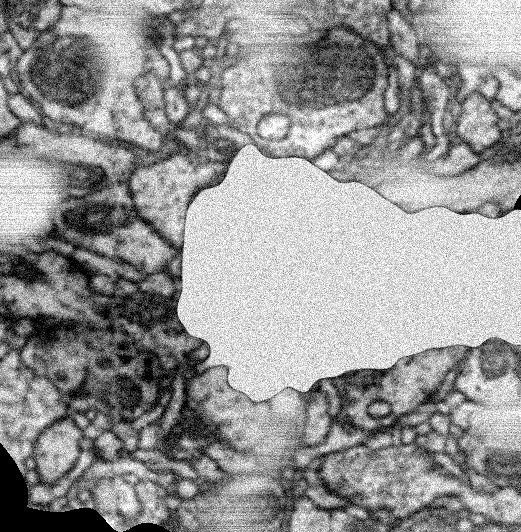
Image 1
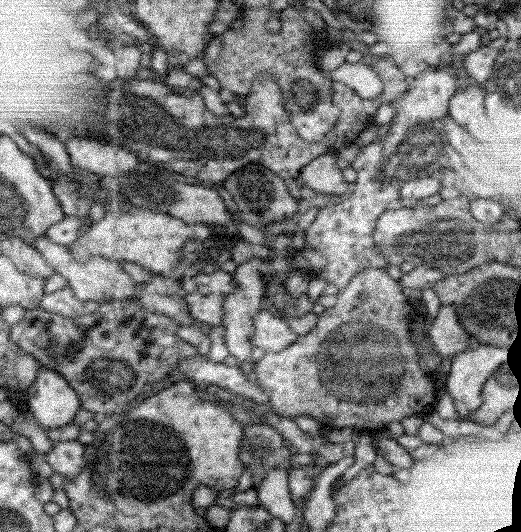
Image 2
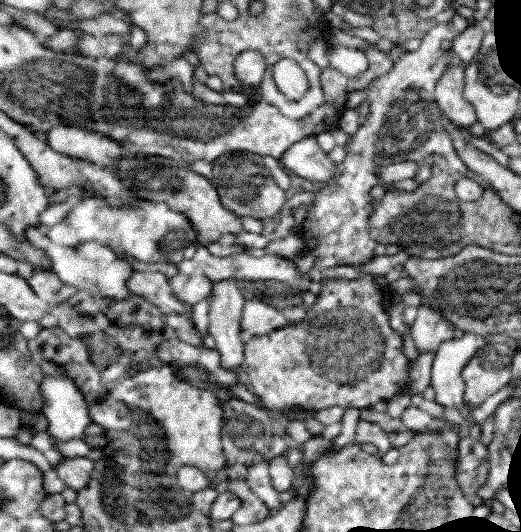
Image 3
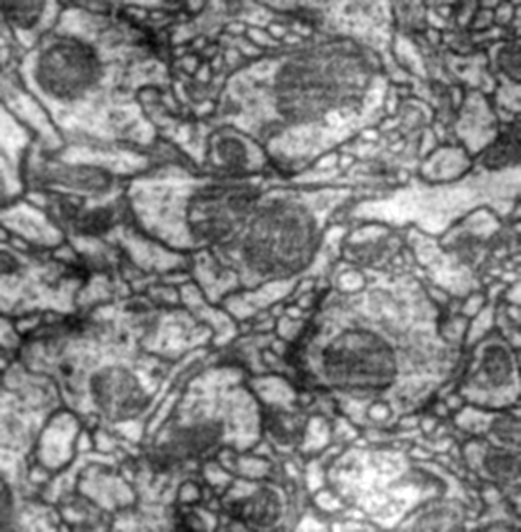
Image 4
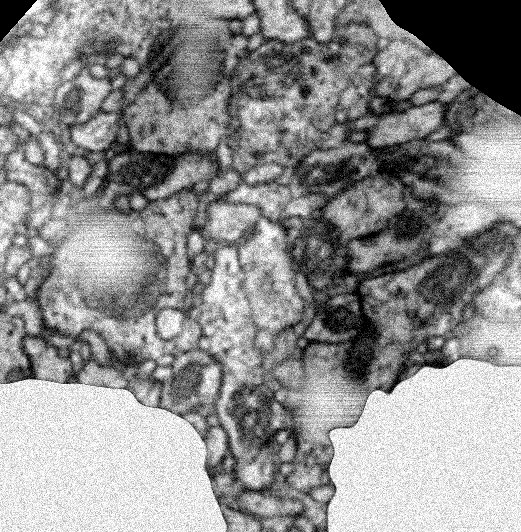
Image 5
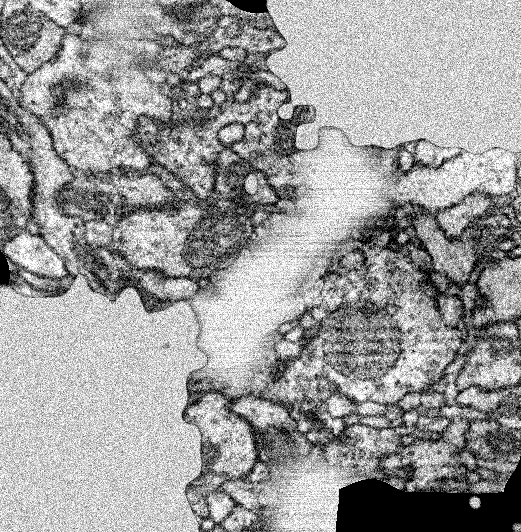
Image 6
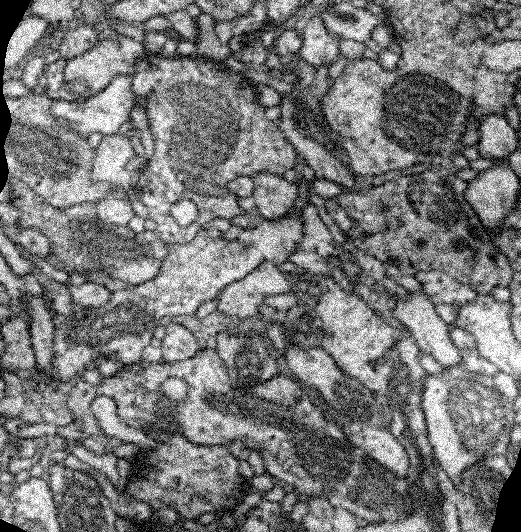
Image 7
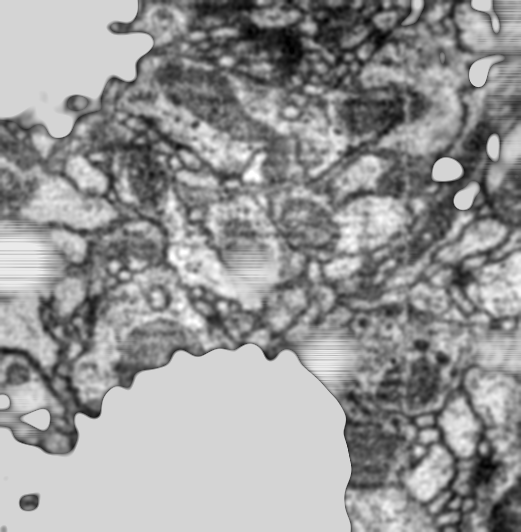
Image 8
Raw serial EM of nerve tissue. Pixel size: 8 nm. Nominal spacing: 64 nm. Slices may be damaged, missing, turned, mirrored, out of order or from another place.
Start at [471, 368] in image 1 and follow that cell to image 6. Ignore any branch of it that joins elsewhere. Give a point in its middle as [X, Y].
[496, 362]

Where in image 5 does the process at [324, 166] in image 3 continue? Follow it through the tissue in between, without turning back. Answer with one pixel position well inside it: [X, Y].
[291, 374]

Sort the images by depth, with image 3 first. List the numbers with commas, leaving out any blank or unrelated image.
3, 2, 7, 5, 8, 6, 4, 1

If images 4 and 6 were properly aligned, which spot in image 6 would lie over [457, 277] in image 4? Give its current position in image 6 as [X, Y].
[458, 253]

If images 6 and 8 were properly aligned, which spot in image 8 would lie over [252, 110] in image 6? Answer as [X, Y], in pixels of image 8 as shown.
[267, 86]

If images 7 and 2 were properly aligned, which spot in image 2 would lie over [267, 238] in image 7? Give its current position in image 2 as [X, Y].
[251, 286]

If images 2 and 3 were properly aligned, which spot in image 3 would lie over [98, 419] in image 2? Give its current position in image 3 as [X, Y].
[114, 437]

